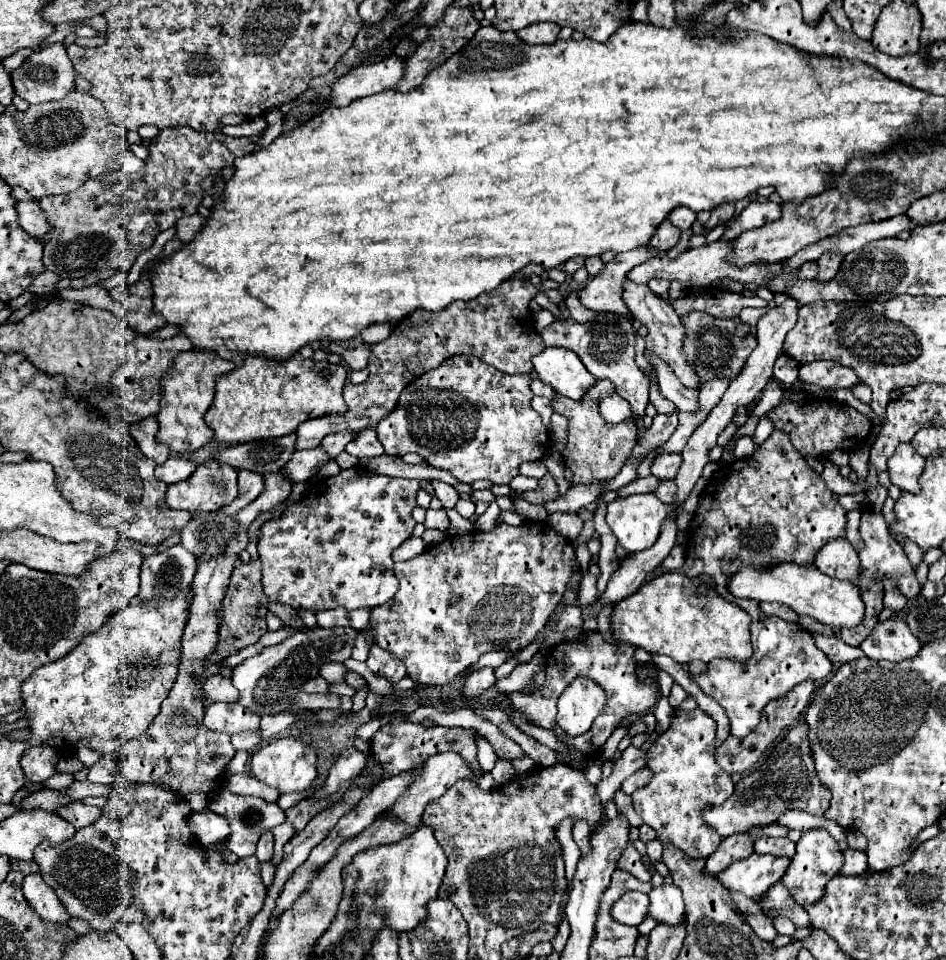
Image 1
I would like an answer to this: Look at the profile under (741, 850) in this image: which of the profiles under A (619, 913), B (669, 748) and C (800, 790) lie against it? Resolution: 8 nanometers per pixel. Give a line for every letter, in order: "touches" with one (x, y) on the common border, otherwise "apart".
A: apart
B: touches (715, 850)
C: touches (733, 834)

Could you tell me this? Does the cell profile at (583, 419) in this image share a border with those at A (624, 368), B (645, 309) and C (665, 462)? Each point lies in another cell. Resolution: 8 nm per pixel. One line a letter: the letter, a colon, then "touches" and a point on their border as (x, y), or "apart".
A: touches (609, 381)
B: apart
C: apart

